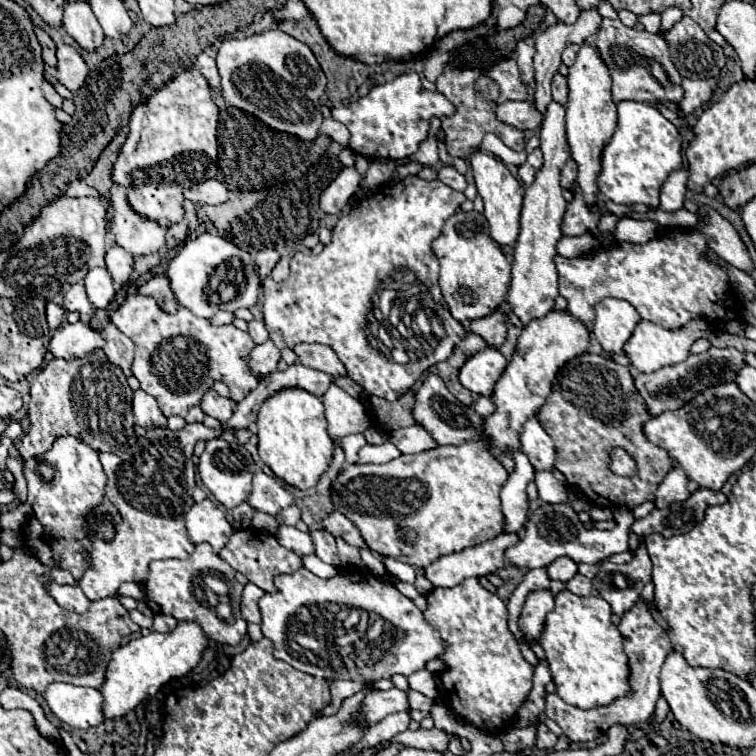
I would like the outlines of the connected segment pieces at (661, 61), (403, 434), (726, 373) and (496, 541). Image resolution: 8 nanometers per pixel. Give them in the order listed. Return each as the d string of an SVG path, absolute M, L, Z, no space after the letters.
M603 18L601 28L597 32L595 46L599 48L603 62L611 72L615 102L623 102L623 100L635 100L635 102L647 102L647 104L665 102L665 100L675 102L683 96L681 76L675 70L669 58L669 46L661 36L649 34L645 30L637 32L627 26L617 28L617 20Z
M417 424L409 426L409 428L399 428L399 430L388 432L387 435L389 441L403 454L417 454L437 446L437 442L431 438L431 434Z
M709 348L703 354L691 354L685 362L679 362L675 366L667 366L657 372L651 372L651 374L639 374L635 378L635 388L637 388L639 396L643 398L643 402L647 404L649 416L659 416L667 410L681 408L695 394L699 394L701 390L705 390L709 386L715 386L721 382L733 382L737 376L737 370L741 366L745 366L743 352L739 352L735 348L725 348L725 350Z
M501 534L481 546L467 548L459 554L449 554L435 560L427 568L423 568L423 574L435 588L457 586L465 578L483 576L503 568L505 566L503 552L515 542L517 540L513 538L513 534Z

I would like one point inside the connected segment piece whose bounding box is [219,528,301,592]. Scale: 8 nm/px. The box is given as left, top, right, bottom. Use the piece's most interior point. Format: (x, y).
(258, 555)

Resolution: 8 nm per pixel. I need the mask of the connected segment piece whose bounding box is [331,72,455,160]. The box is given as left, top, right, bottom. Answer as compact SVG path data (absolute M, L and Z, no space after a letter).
M416 72L401 74L387 84L375 86L367 96L360 97L353 104L331 108L331 118L345 124L351 132L347 148L369 160L399 160L413 156L427 140L431 120L449 118L453 114L453 102L441 92L425 90Z

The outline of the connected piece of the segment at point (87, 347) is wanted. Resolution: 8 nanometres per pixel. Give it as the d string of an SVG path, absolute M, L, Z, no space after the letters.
M79 320L77 324L59 326L57 330L53 330L53 336L49 340L49 352L53 354L53 358L63 360L83 358L85 354L101 346L103 346L101 334L91 330L83 320Z

